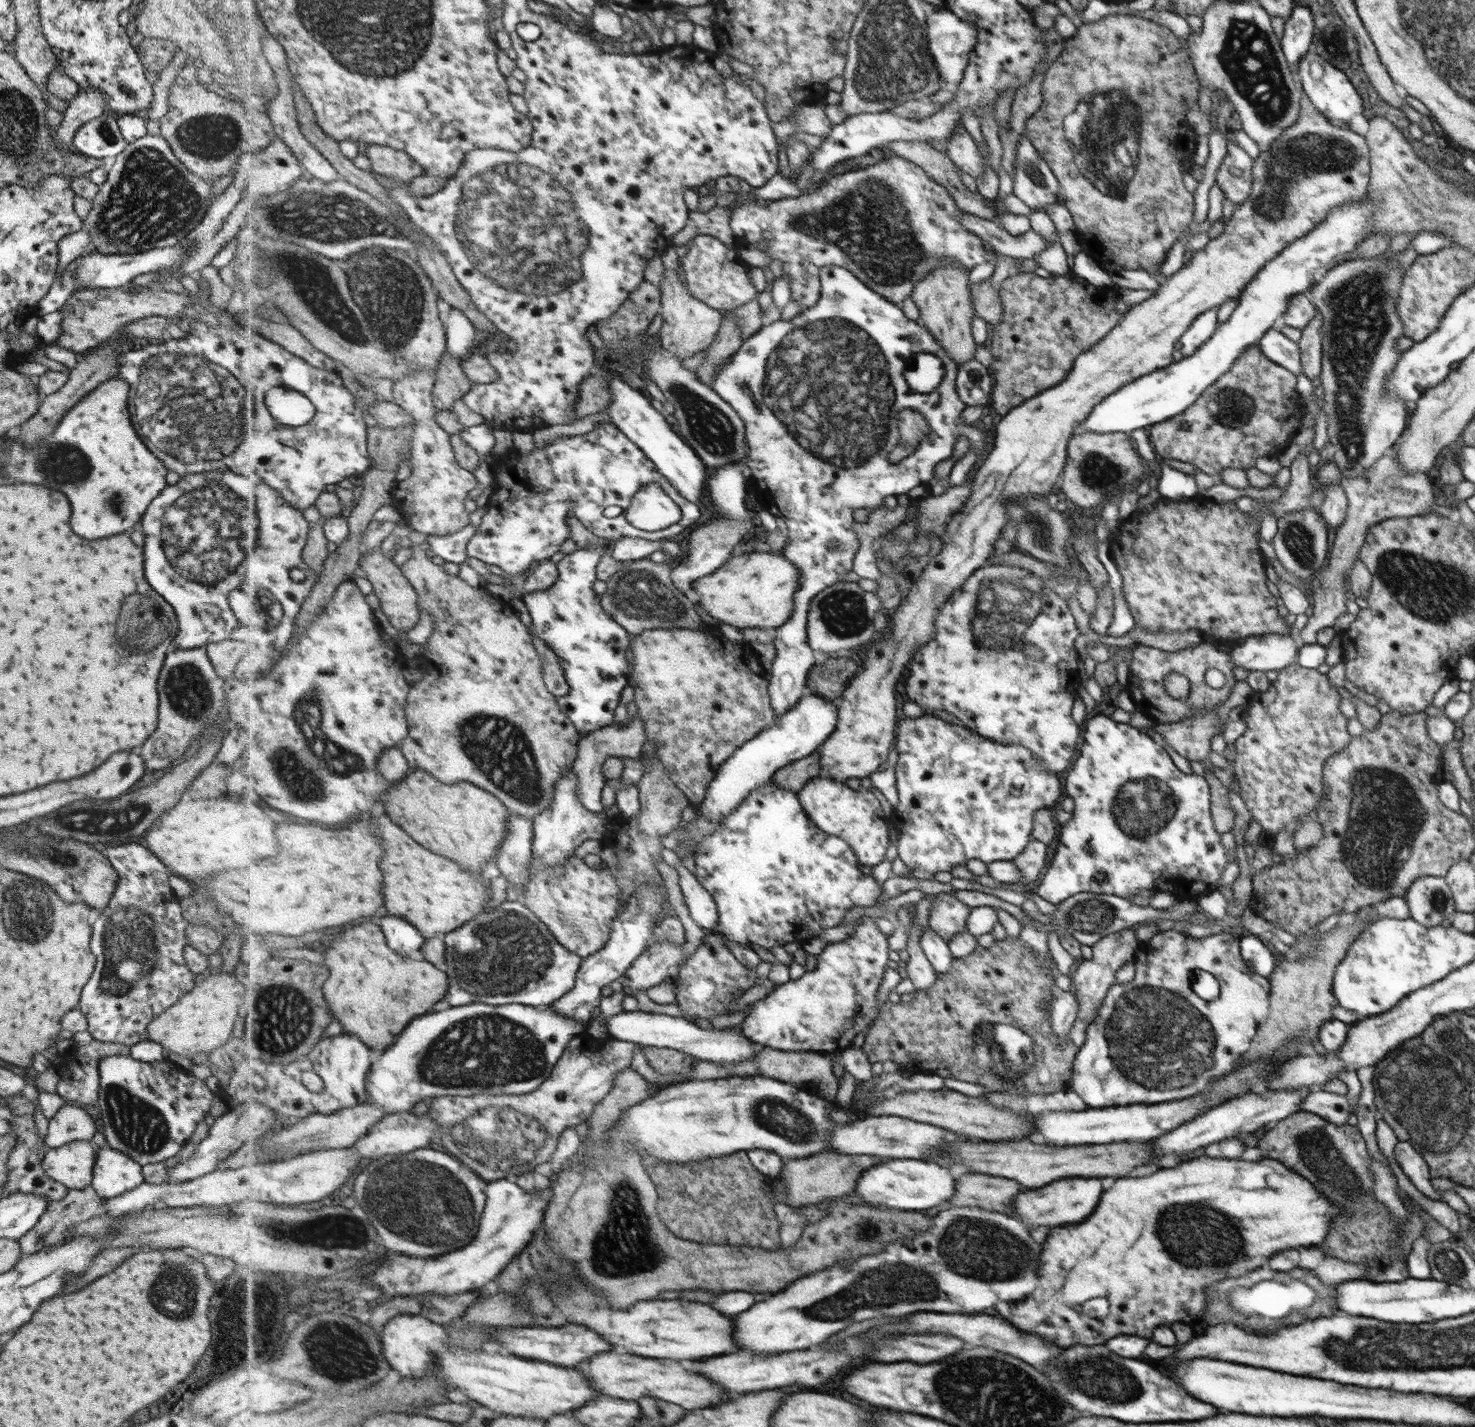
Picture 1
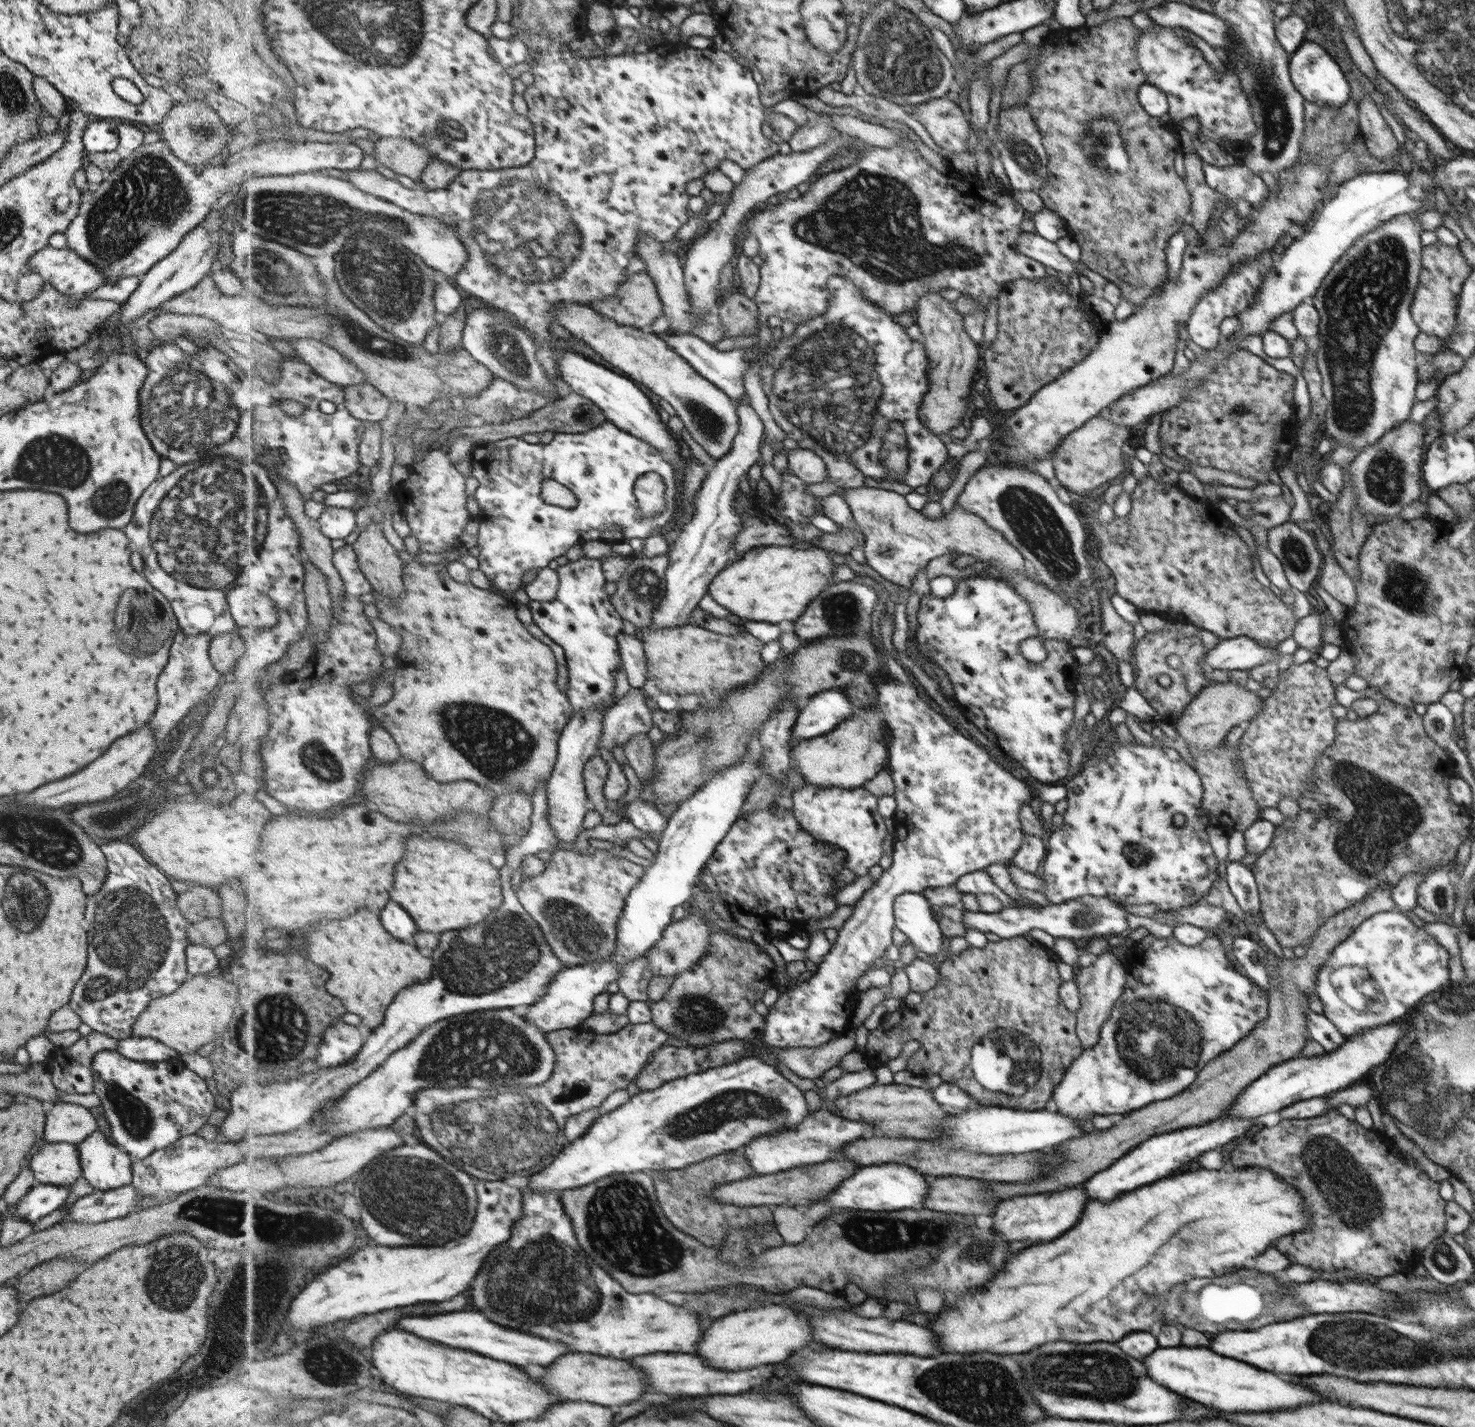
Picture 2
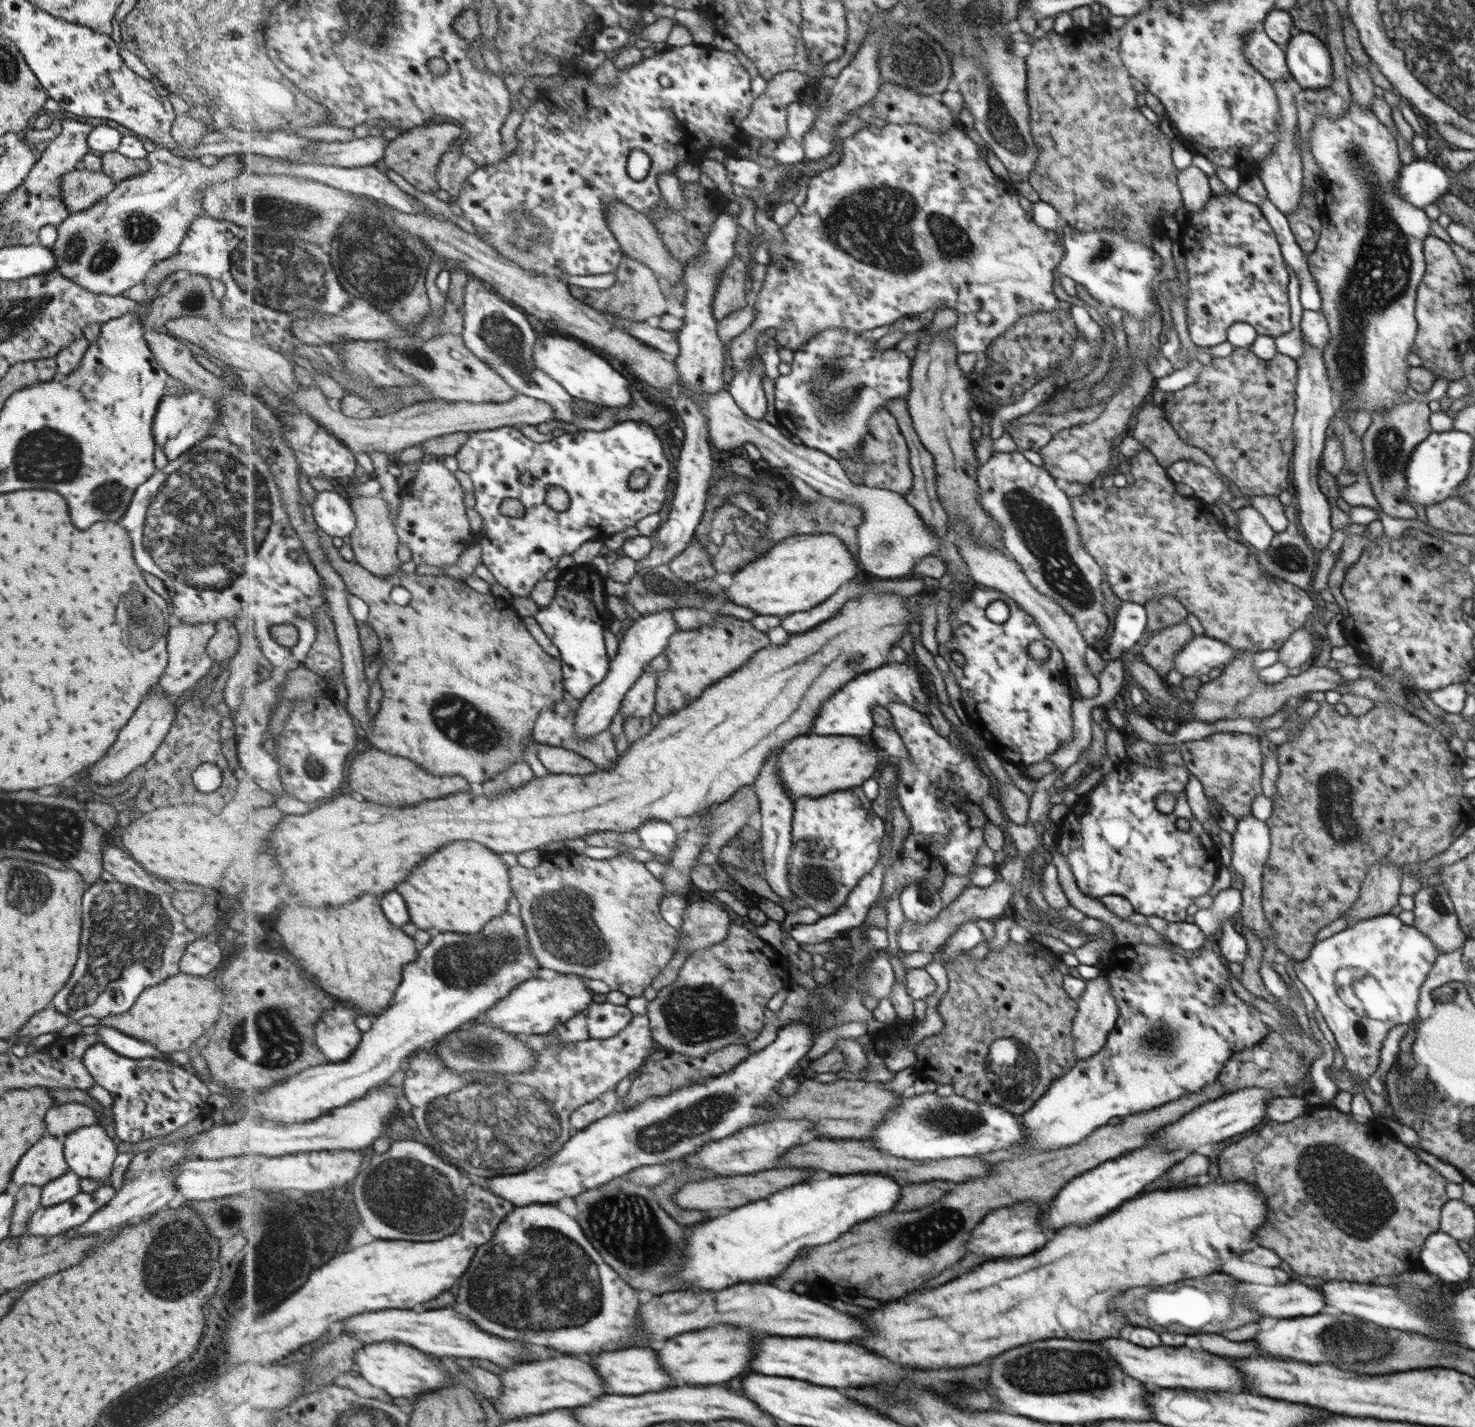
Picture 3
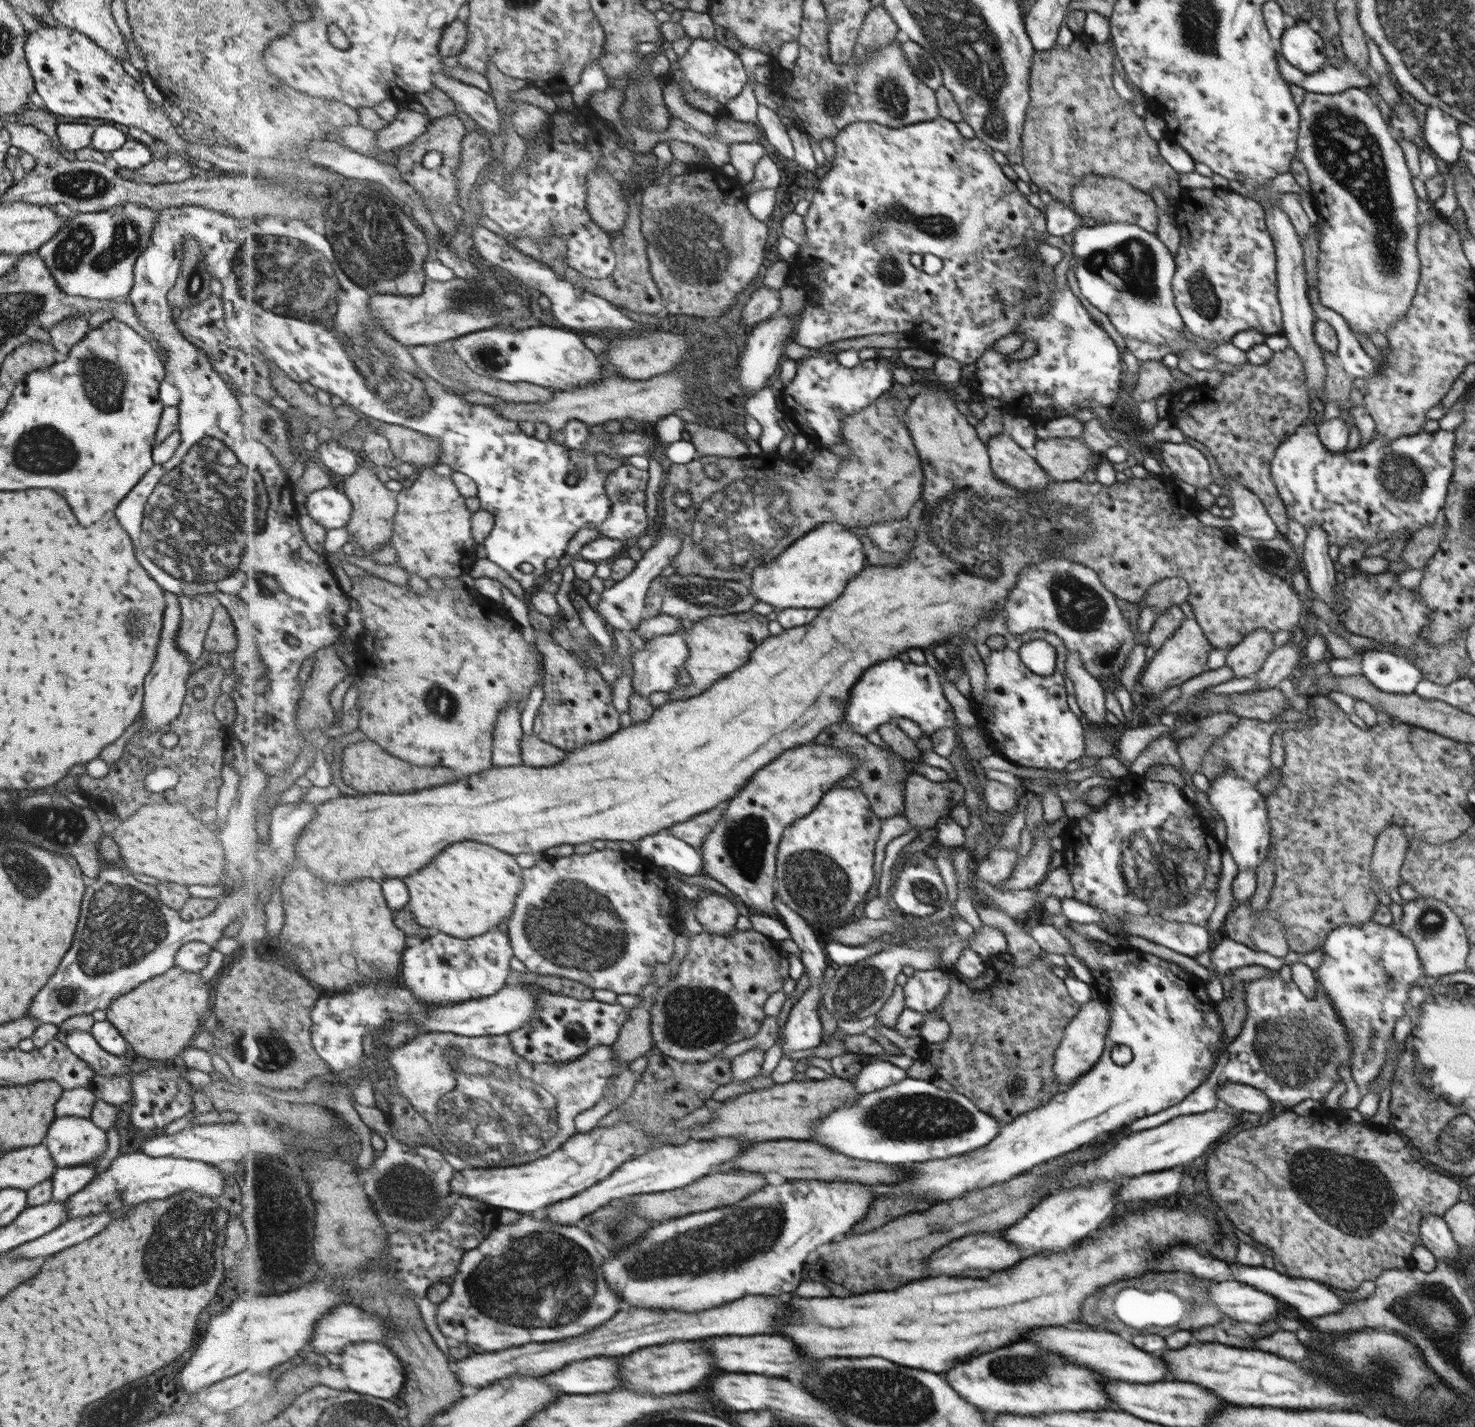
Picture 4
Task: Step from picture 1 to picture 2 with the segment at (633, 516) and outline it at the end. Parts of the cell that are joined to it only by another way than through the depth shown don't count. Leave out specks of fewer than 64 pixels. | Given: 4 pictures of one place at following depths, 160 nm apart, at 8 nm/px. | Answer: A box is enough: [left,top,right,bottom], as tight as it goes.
[637,473,667,517]

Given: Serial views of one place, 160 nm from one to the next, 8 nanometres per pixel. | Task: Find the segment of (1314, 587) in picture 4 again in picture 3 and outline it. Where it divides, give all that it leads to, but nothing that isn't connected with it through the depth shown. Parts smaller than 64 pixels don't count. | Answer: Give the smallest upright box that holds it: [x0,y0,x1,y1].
[1294,338,1335,554]

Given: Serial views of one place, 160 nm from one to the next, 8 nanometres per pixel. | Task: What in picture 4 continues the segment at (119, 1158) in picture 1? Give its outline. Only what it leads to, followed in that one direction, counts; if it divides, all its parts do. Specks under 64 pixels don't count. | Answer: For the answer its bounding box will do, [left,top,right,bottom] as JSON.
[41,1116,107,1167]

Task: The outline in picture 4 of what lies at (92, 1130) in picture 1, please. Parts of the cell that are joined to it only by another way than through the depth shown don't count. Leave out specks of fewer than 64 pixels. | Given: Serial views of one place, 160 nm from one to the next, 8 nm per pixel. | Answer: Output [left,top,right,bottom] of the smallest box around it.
[55,1086,97,1119]

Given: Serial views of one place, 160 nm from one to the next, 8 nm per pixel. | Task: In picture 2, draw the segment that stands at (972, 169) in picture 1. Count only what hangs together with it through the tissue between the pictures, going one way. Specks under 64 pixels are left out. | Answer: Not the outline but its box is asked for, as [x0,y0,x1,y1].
[911,98,971,156]

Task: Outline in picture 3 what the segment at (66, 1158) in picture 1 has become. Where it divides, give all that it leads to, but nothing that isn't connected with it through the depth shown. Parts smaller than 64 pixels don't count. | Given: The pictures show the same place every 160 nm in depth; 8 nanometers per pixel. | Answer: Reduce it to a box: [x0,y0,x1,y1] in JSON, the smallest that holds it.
[11,1135,68,1190]

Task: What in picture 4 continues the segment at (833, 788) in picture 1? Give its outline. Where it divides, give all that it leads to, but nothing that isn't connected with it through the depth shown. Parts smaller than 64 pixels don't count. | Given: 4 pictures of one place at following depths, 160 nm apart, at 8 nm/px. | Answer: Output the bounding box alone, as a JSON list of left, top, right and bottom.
[777,787,883,923]

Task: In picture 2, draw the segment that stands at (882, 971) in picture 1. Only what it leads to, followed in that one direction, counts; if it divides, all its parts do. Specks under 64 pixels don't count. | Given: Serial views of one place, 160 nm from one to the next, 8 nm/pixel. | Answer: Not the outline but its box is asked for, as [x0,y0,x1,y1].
[762,646,1032,1050]

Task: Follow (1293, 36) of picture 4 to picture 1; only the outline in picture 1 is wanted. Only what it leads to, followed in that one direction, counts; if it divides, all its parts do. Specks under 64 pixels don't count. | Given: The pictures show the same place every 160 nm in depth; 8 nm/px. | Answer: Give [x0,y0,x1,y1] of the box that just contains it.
[1297,53,1362,127]

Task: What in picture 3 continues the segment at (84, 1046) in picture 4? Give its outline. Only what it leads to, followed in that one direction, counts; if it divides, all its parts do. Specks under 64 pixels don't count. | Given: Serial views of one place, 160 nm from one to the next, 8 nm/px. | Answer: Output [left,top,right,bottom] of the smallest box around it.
[85,1043,215,1143]

